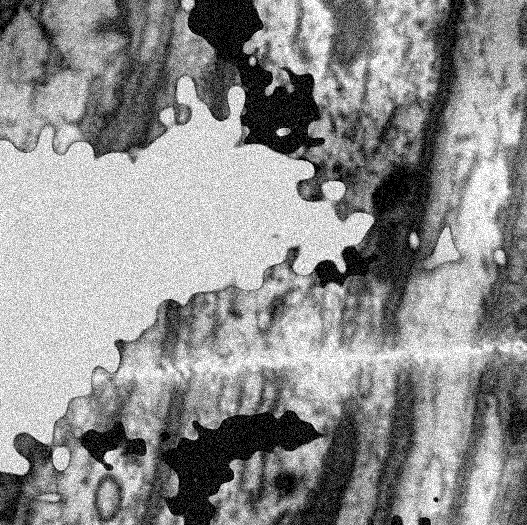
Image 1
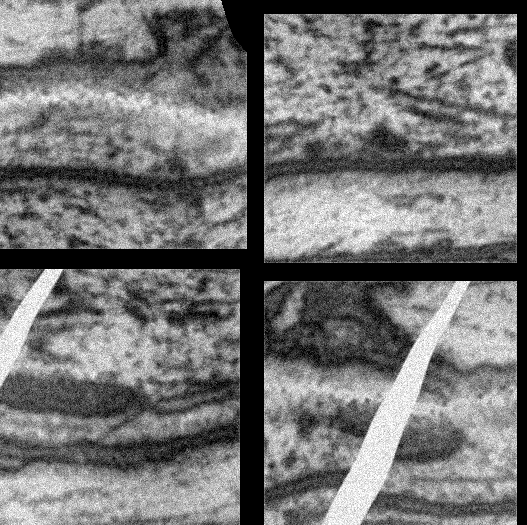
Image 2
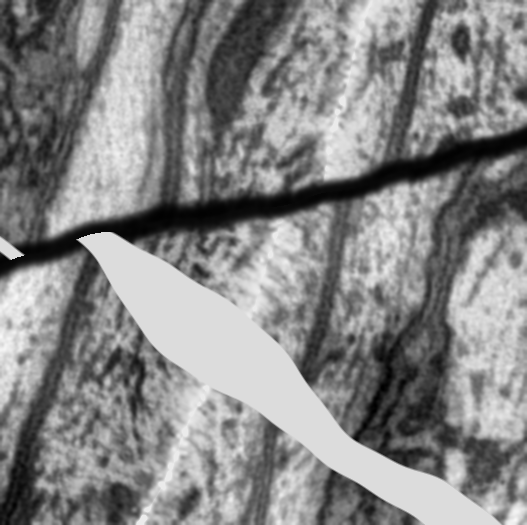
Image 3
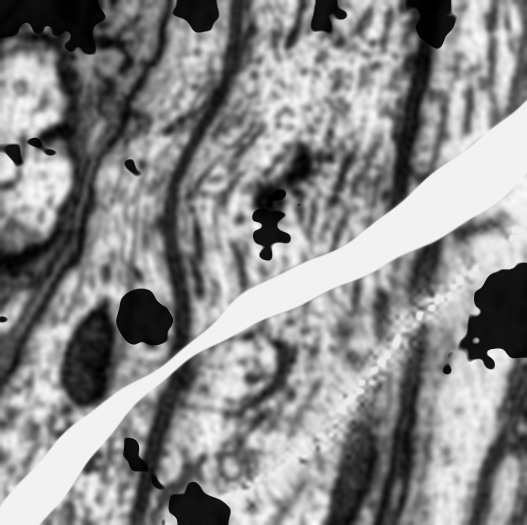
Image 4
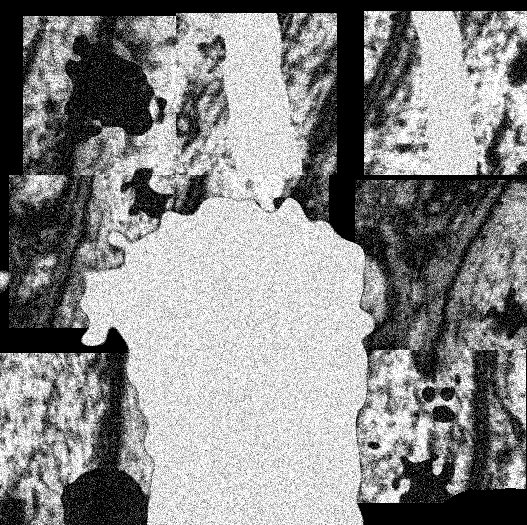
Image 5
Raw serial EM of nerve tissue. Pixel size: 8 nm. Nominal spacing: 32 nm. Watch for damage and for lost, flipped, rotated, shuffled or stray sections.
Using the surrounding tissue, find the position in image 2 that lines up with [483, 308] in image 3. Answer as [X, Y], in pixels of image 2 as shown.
[7, 23]

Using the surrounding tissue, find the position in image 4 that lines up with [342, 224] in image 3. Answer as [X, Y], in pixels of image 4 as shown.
[166, 227]

